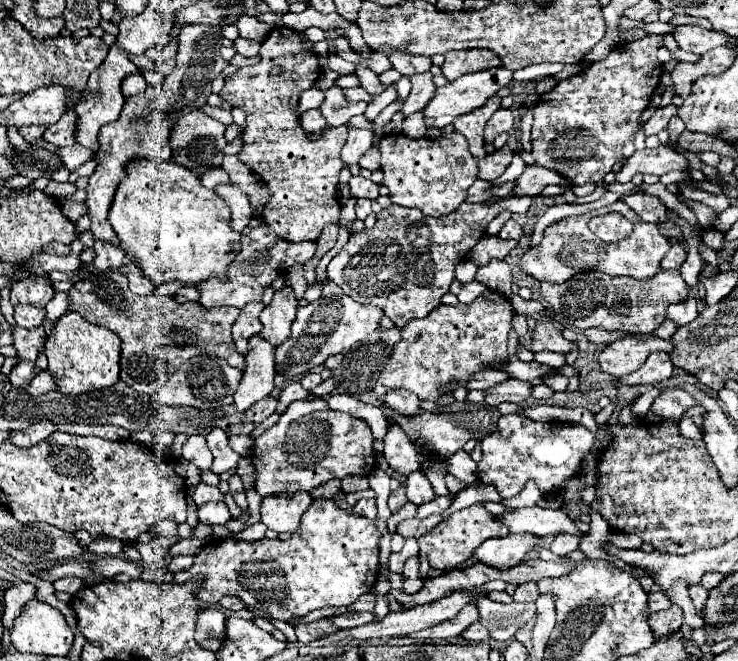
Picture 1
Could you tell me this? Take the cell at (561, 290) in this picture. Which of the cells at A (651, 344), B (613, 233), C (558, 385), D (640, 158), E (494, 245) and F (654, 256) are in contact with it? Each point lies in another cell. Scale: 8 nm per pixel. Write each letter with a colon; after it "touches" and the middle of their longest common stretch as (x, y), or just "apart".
A: touches (640, 332)
B: apart
C: apart
D: apart
E: apart
F: touches (621, 274)

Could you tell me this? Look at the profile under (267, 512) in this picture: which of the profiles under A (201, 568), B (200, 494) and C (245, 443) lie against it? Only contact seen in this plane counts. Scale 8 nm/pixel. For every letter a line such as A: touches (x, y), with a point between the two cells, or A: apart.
A: touches (302, 516)
B: apart
C: apart

